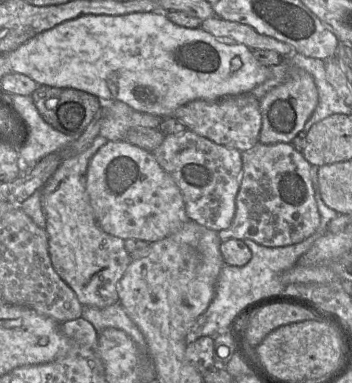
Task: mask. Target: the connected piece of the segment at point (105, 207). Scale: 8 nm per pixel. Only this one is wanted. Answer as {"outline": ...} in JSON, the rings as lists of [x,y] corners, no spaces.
{"outline":[[[125,140],[108,141],[96,152],[96,154],[91,158],[88,164],[87,172],[85,174],[85,185],[87,193],[90,197],[91,206],[94,210],[94,214],[99,226],[106,233],[119,237],[123,240],[139,239],[147,241],[149,243],[154,243],[174,234],[188,221],[191,221],[186,214],[185,202],[181,190],[179,189],[174,179],[160,166],[160,164],[155,159],[154,154]]]}

